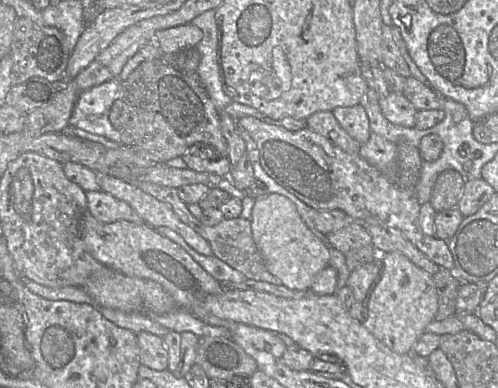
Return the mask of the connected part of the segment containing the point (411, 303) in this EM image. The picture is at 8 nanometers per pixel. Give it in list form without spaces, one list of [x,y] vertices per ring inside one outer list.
[[[394,251],[379,254],[379,274],[363,300],[364,327],[379,341],[398,354],[410,354],[426,326],[438,311],[433,276]]]

